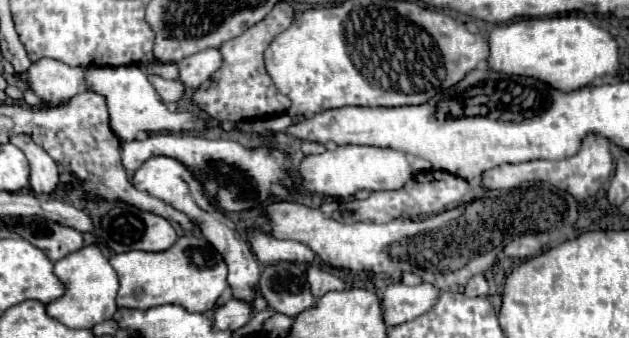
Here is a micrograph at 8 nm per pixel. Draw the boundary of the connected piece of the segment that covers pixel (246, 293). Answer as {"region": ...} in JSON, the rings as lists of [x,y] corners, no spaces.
{"region":[[[154,156],[134,172],[130,182],[132,182],[132,186],[136,186],[136,190],[148,192],[150,196],[160,198],[160,200],[168,202],[170,206],[174,206],[176,210],[180,210],[180,212],[188,214],[190,218],[194,218],[198,222],[204,238],[218,250],[218,254],[224,258],[224,262],[228,266],[228,286],[232,290],[232,296],[236,300],[248,302],[248,304],[252,304],[256,300],[256,286],[258,286],[258,278],[260,278],[260,268],[258,268],[258,262],[256,262],[252,250],[248,248],[248,242],[236,232],[234,222],[230,218],[226,218],[212,204],[212,200],[204,194],[200,182],[188,172],[186,166],[182,166],[174,158]]]}

